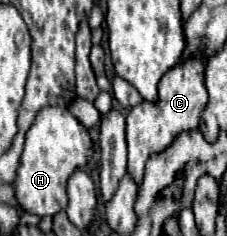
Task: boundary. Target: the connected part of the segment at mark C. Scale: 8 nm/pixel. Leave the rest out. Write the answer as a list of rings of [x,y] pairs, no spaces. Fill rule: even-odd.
[[[190,58],[184,64],[176,64],[158,86],[158,102],[142,102],[134,106],[126,116],[126,144],[128,144],[128,174],[136,182],[142,184],[144,164],[152,154],[164,152],[178,134],[196,130],[200,124],[200,114],[208,102],[208,92],[204,88],[204,62],[198,58]]]

